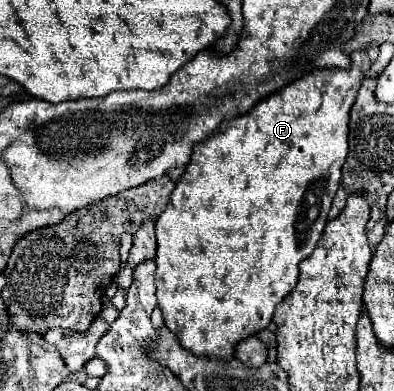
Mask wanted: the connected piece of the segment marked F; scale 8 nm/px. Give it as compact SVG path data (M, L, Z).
M355 51L351 55L351 69L343 71L343 69L323 69L323 71L315 71L287 87L283 87L281 91L265 97L263 101L259 101L249 113L239 115L231 121L223 121L219 125L219 129L207 137L205 141L197 143L193 147L193 155L191 161L183 173L183 177L177 181L177 187L173 189L169 203L165 207L165 211L159 215L159 219L155 221L155 234L157 241L157 249L155 255L155 263L157 270L155 273L155 281L157 281L157 299L159 299L159 309L163 313L165 319L165 327L179 339L181 347L191 351L197 357L205 357L211 361L225 361L229 363L235 357L235 347L239 341L257 335L259 331L263 331L275 313L275 307L279 305L279 301L283 301L285 295L289 295L293 291L293 287L297 285L297 277L299 277L299 263L311 255L311 251L315 249L325 223L327 223L327 213L329 207L333 203L333 197L337 193L339 187L339 179L341 179L341 167L345 163L347 157L347 135L349 135L349 109L357 97L357 91L361 87L361 81L365 77L365 71L369 69L371 61L367 57L367 51Z

